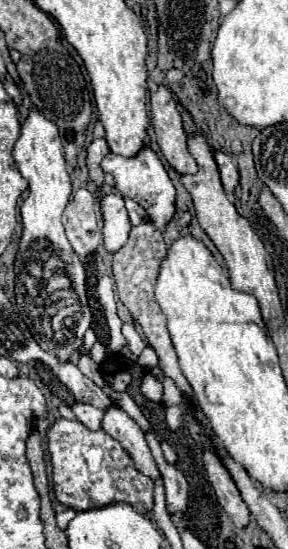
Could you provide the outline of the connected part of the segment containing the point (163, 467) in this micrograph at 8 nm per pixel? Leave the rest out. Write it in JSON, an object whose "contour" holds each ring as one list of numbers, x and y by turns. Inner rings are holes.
{"contour":[[143,432,145,440,151,448,151,454,157,462,157,468,161,472,163,478,163,486,165,486,165,498,167,498,167,510,173,512,183,512,187,508,187,496,189,496,189,484,185,480,185,476,163,458,163,452,159,448,159,440,155,438,153,432]]}

